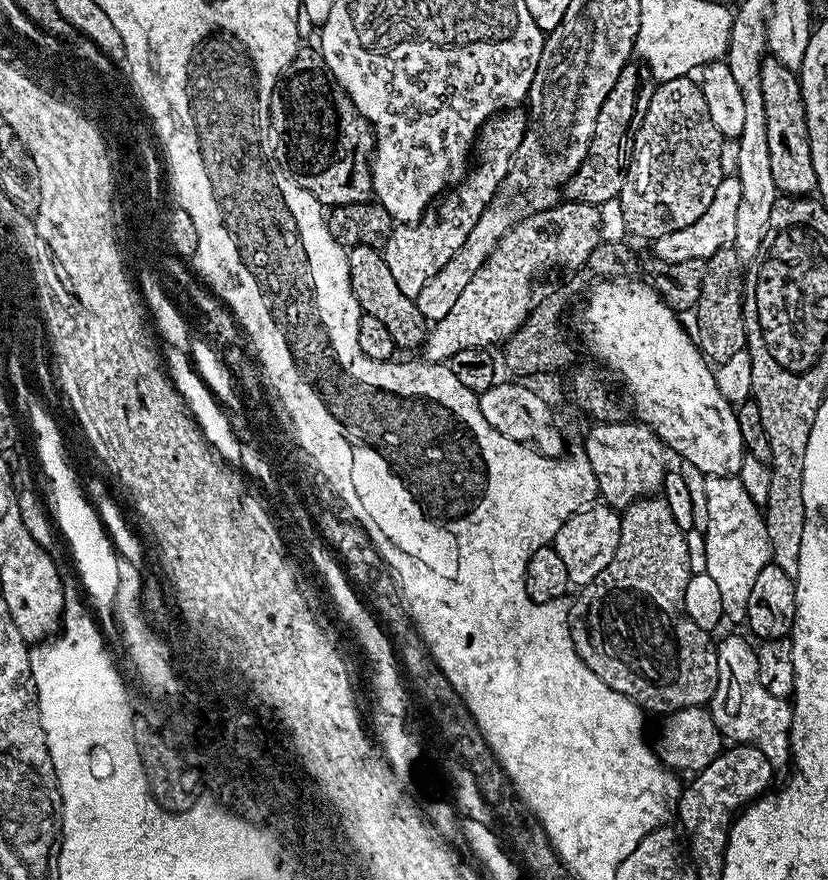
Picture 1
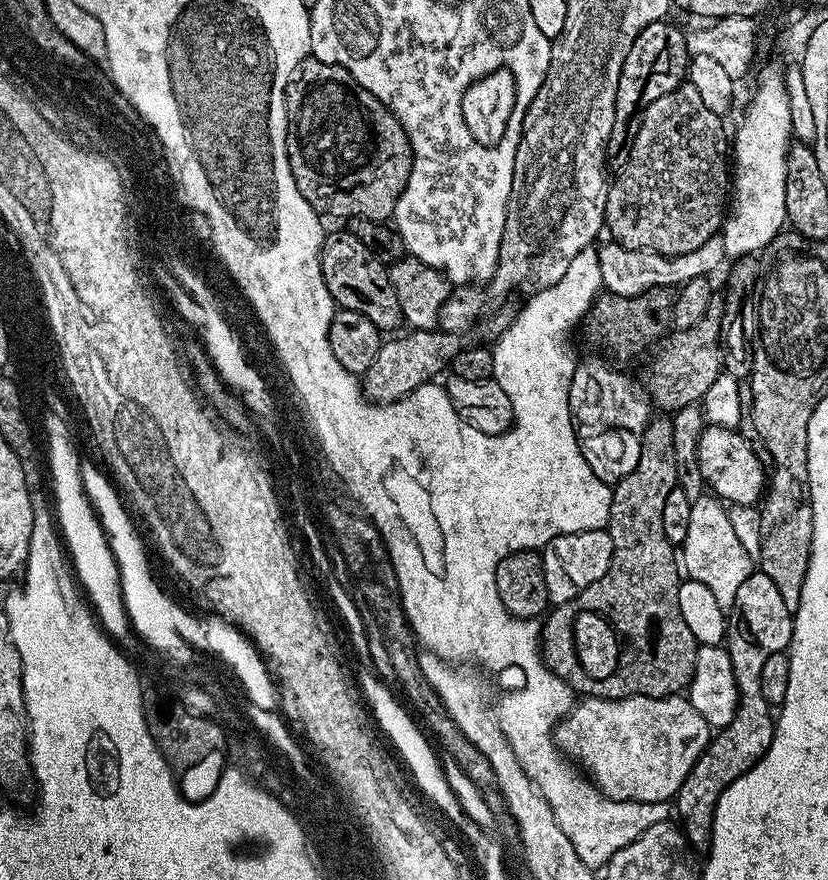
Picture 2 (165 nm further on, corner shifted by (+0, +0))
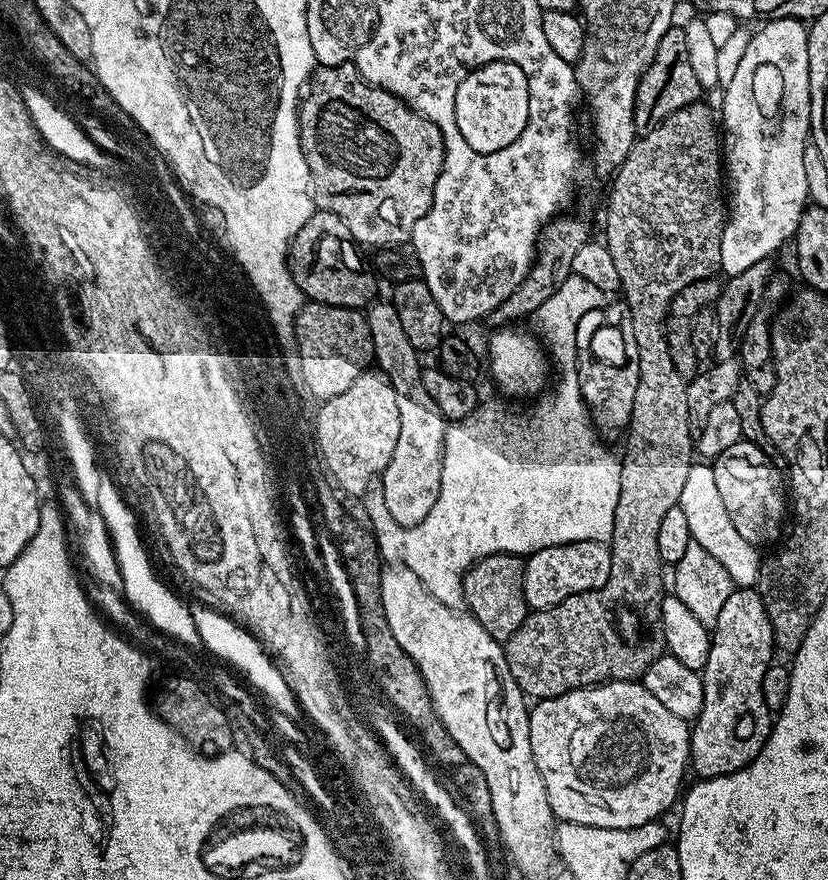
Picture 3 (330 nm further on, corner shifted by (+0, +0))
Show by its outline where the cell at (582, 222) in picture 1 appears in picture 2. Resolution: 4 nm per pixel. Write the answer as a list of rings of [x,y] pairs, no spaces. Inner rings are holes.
[[[408,330],[405,333],[405,336],[393,335],[388,338],[393,340],[385,339],[378,354],[374,354],[374,362],[370,362],[370,366],[362,374],[363,392],[377,404],[392,404],[429,378],[436,378],[443,368],[445,371],[451,365],[452,359],[466,344],[465,337],[458,332]]]

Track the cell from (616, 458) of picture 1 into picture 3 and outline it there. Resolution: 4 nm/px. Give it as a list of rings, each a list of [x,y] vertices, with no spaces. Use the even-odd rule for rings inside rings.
[[[617,302],[612,309],[610,308],[594,310],[586,314],[582,322],[578,322],[574,376],[582,390],[584,405],[588,408],[592,423],[597,429],[604,431],[605,428],[608,432],[623,433],[632,417],[634,390],[638,390],[638,345],[634,343],[632,317],[626,314],[625,305]],[[603,328],[616,328],[616,336],[620,339],[621,346],[624,347],[620,352],[621,358],[624,359],[621,364],[607,364],[602,357],[592,353],[592,348],[588,343],[595,338],[596,332],[602,331]]]

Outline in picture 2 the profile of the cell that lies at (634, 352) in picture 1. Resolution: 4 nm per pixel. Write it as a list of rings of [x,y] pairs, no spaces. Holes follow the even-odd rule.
[[[705,427],[697,446],[697,460],[700,462],[705,485],[721,501],[732,506],[756,506],[761,503],[766,492],[766,471],[758,454],[752,452],[746,438],[737,429]]]

